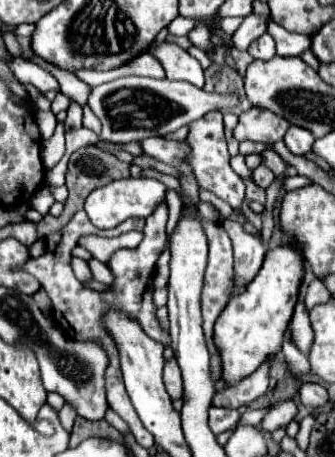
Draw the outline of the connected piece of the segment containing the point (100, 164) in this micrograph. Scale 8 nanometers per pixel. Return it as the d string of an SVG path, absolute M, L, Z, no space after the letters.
M88 145L88 147L82 147L82 149L74 151L74 153L70 155L68 171L66 171L68 199L66 199L66 203L64 203L64 211L62 211L58 217L54 217L54 215L48 213L48 215L38 223L38 235L40 235L40 239L44 239L48 233L54 233L54 231L62 229L62 227L70 221L70 217L72 217L76 211L80 211L80 209L84 207L86 197L88 197L94 189L104 187L104 185L108 185L108 183L112 183L112 181L116 181L116 179L124 179L124 177L128 177L128 175L130 175L128 163L120 161L116 155L110 155L110 153L100 151L100 149L94 147L94 145Z

